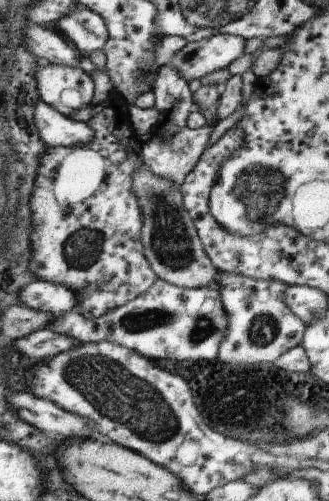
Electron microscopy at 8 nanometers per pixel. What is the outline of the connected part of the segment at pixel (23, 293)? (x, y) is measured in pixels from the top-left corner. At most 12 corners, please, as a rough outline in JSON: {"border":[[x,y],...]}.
{"border":[[32,279],[16,302],[55,317],[71,310],[67,287]]}

